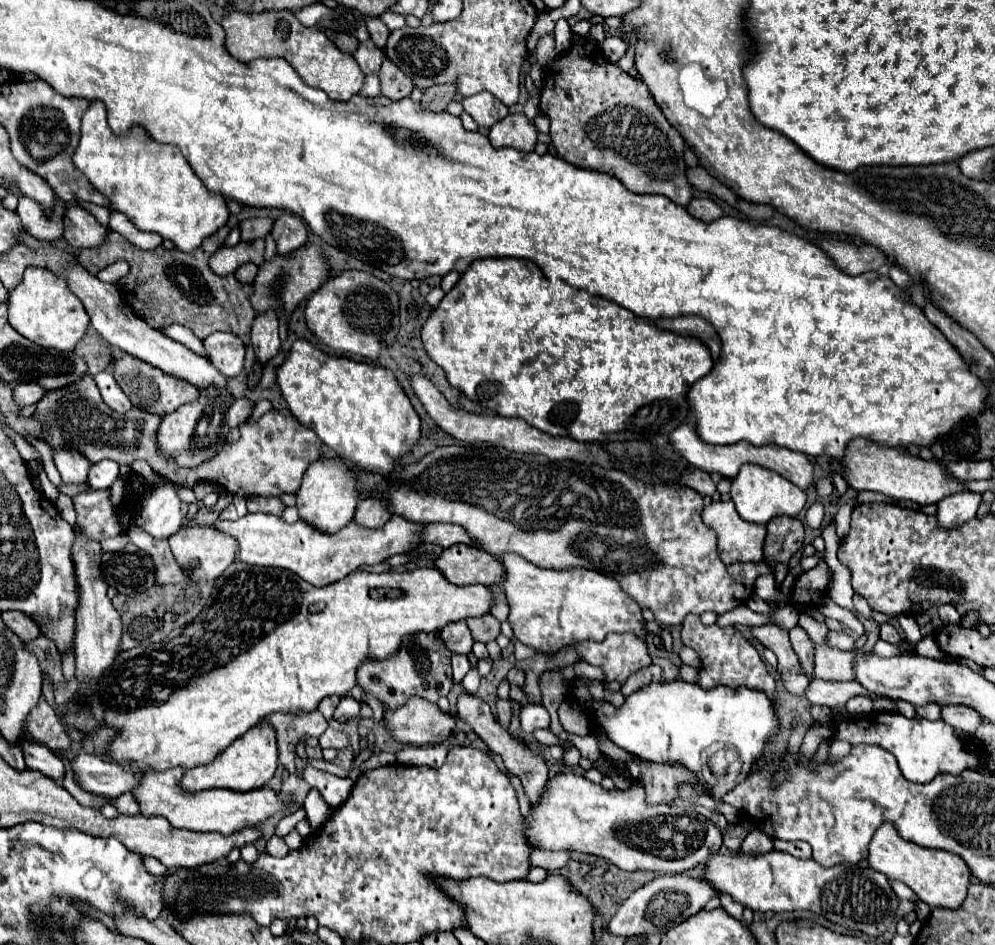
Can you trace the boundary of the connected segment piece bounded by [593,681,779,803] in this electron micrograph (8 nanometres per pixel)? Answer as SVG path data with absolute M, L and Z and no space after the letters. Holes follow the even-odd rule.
M671 681L671 683L657 683L657 685L647 685L645 689L635 691L625 699L623 707L613 707L611 703L595 703L595 713L601 729L609 735L609 739L619 745L621 749L629 751L631 755L651 761L651 763L671 763L671 765L681 765L689 773L695 775L695 779L707 789L707 793L713 797L715 803L723 803L725 793L729 793L733 787L742 782L753 765L765 757L767 745L771 737L777 735L779 731L779 719L775 715L775 705L773 701L761 693L759 689L731 689L731 687L717 687L717 689L701 689L699 685L691 685L685 681ZM726 748L737 749L737 753L743 759L743 767L737 774L729 771L725 777L711 775L709 770L709 758L714 755L714 749Z

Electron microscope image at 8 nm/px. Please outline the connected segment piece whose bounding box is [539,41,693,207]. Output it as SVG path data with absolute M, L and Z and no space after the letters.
M575 41L565 55L543 69L543 81L539 107L551 119L549 137L559 157L575 167L609 173L633 193L665 195L677 205L689 205L693 193L685 179L685 141L665 119L645 83L611 65L591 41Z

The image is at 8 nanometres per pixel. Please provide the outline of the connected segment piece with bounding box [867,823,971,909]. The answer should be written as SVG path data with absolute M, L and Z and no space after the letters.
M883 823L881 829L877 829L869 845L867 861L871 869L887 875L889 881L901 881L907 887L911 887L919 895L919 899L931 907L957 909L967 897L971 871L967 871L965 861L955 853L925 849L911 841L905 841L903 837L897 835L897 829L893 823Z

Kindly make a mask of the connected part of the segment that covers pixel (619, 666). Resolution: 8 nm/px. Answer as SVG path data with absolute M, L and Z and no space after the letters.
M611 633L601 643L581 641L565 645L561 651L565 649L575 649L581 661L603 669L605 681L619 681L621 685L629 679L629 675L637 673L637 669L647 669L651 665L647 643L639 641L635 635Z

